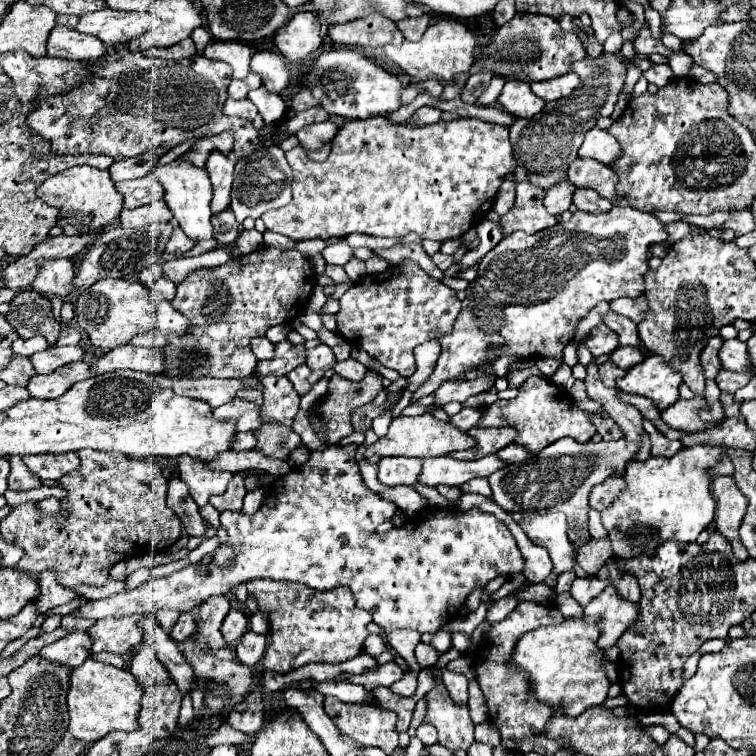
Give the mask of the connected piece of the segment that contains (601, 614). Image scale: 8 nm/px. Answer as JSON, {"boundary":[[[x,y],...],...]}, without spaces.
{"boundary":[[[606,587],[598,597],[594,597],[588,607],[584,609],[586,617],[598,617],[598,629],[600,637],[596,641],[598,647],[608,649],[612,647],[618,637],[630,627],[634,619],[638,619],[638,607],[630,607],[628,603],[622,603],[622,599],[616,595],[614,587]]]}

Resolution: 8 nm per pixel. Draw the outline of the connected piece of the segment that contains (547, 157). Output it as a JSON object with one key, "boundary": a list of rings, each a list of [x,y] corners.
{"boundary":[[[604,53],[596,59],[586,57],[576,61],[572,63],[572,71],[580,77],[580,87],[574,91],[574,95],[546,103],[542,115],[536,115],[534,119],[516,119],[510,127],[512,153],[516,163],[528,171],[530,183],[544,189],[550,189],[568,177],[570,163],[578,159],[578,147],[582,145],[580,139],[596,125],[598,117],[608,117],[612,113],[626,79],[626,63],[610,53]]]}

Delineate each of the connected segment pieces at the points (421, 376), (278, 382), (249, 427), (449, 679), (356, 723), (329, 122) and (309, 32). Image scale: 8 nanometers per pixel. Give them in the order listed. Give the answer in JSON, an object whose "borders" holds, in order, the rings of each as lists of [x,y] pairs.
{"borders":[[[[436,338],[422,343],[420,347],[416,347],[416,365],[418,365],[418,369],[414,373],[414,385],[422,385],[430,377],[438,355],[440,355],[440,343],[436,341]]],[[[254,373],[264,385],[264,405],[262,419],[264,423],[279,423],[291,428],[293,420],[300,409],[300,397],[294,395],[294,387],[286,377],[262,377]]],[[[232,399],[230,403],[214,409],[214,417],[222,419],[222,421],[236,419],[236,433],[240,433],[240,431],[256,431],[262,425],[260,409],[254,407],[254,403],[242,401],[242,399]]],[[[446,669],[442,673],[444,673],[444,685],[452,701],[458,705],[466,705],[468,703],[468,679],[462,673],[452,673]]],[[[332,697],[324,699],[324,709],[334,725],[360,747],[380,747],[386,755],[398,747],[398,715],[394,711],[366,703],[342,703]]],[[[326,119],[320,123],[312,123],[310,127],[304,127],[302,131],[298,131],[298,141],[304,149],[312,149],[318,151],[322,149],[326,143],[330,143],[334,139],[334,135],[338,133],[338,125],[334,119]]],[[[296,13],[278,35],[274,35],[274,45],[288,61],[300,61],[314,53],[322,45],[320,23],[318,19],[308,13]]]]}

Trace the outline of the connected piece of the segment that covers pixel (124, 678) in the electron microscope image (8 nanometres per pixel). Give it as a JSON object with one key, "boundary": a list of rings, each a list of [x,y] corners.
{"boundary":[[[86,659],[80,667],[70,673],[70,689],[66,697],[70,725],[68,731],[84,741],[96,743],[110,731],[132,731],[138,727],[138,707],[140,707],[140,687],[134,675],[126,669],[116,669],[108,663],[96,659]]]}

